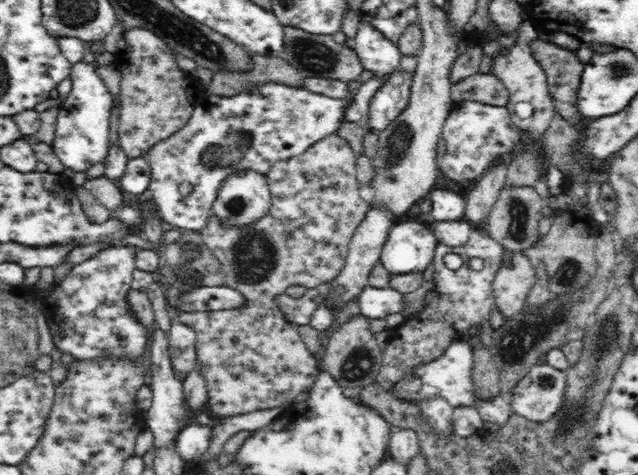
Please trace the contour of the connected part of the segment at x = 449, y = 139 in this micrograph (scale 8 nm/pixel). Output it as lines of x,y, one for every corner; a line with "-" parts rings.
474,101
456,102
442,127
441,135
447,148
439,160
439,169
448,179
461,184
476,181
496,161
502,161
503,155
516,152
514,149
518,147
521,138
518,130
506,107

